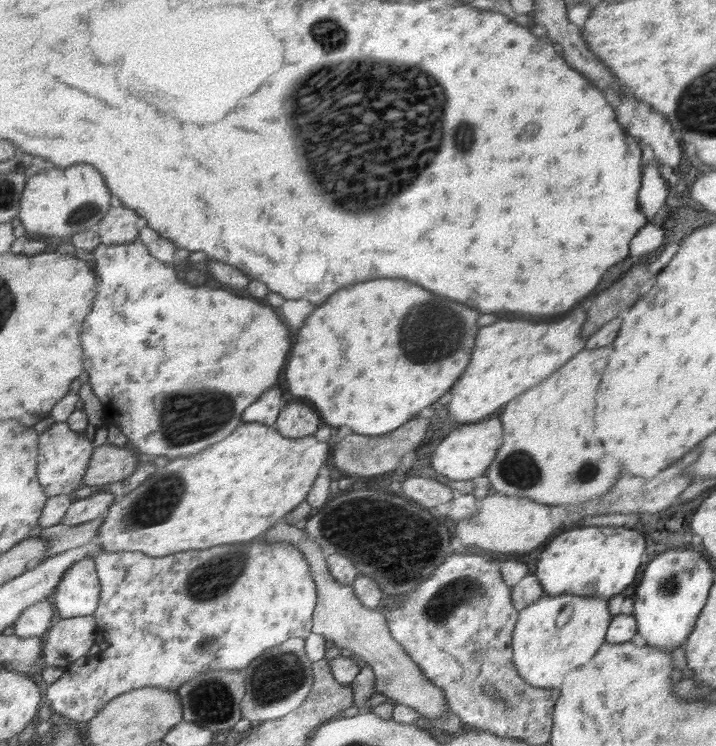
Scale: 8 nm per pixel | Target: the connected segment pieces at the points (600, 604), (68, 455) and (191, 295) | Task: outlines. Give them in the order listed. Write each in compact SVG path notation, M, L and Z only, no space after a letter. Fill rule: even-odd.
M570 593L542 595L538 600L519 611L512 634L514 663L518 674L526 683L539 688L560 688L568 673L586 665L599 653L604 644L606 628L610 624L608 599L583 597ZM565 606L572 606L572 616L562 628L556 626L556 619Z
M54 423L42 433L39 447L39 479L50 497L74 495L78 488L82 489L93 459L88 458L88 448L84 448L84 436L64 436L64 428L60 428L59 423Z
M140 239L134 243L112 245L107 245L103 242L92 252L90 257L93 260L95 272L98 272L97 276L100 278L100 294L98 294L94 312L90 314L88 322L84 322L84 330L82 330L82 342L84 342L84 348L86 348L84 358L88 362L86 370L92 376L90 384L92 384L94 393L104 405L109 405L110 411L113 411L112 414L116 416L116 424L121 428L123 434L142 452L151 455L151 459L167 455L170 460L184 458L186 454L196 456L196 454L204 452L206 448L226 440L230 434L234 434L236 428L240 428L240 425L242 425L242 422L240 422L242 412L252 402L256 402L256 398L260 398L268 388L272 388L276 384L276 380L278 380L278 374L280 374L280 370L282 370L282 366L286 362L286 356L288 356L290 344L292 344L286 324L282 324L278 320L276 312L270 306L262 306L256 300L234 296L230 290L224 290L224 288L220 288L220 290L214 290L214 288L208 288L208 286L194 288L194 286L186 284L184 280L178 280L178 274L173 264L162 262L151 253L147 243L142 242Z

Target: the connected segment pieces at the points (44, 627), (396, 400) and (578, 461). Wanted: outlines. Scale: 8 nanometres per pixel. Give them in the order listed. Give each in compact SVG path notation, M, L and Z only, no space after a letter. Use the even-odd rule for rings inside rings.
M48 601L28 608L15 625L14 634L20 638L42 637L55 626L56 610Z
M378 278L348 286L318 306L300 328L294 354L288 360L286 382L294 396L312 400L312 404L324 414L326 424L350 426L354 432L366 436L388 434L414 418L422 408L434 404L463 376L462 372L474 350L478 316L478 310L432 294L430 290L424 290L408 280ZM402 368L406 372L414 370L408 382L394 380Z
M612 346L590 352L587 348L582 349L572 362L568 362L568 366L562 366L556 374L552 374L552 378L546 378L540 386L528 390L528 394L522 394L520 402L508 402L508 406L500 410L497 415L503 422L503 444L485 473L493 492L529 498L547 505L576 505L576 502L584 502L594 496L602 497L615 485L623 468L616 460L606 456L602 444L594 438L594 400L610 352Z

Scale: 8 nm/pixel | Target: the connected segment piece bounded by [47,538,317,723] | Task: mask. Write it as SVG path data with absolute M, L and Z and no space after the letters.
M253 539L248 544L231 543L232 546L216 546L216 548L206 550L187 550L167 557L151 557L146 553L130 551L104 552L98 556L96 559L103 586L103 597L100 609L96 611L94 616L99 623L99 631L104 633L111 646L107 651L100 653L99 658L86 663L78 663L71 667L61 680L49 686L47 698L51 703L52 710L74 721L88 723L96 718L115 698L124 694L150 687L178 693L184 684L188 684L190 680L194 680L202 674L210 674L210 672L216 672L215 670L244 670L245 666L248 666L254 658L258 658L262 652L266 652L268 648L274 648L274 646L278 646L278 644L282 644L290 638L306 639L313 628L314 607L317 601L316 585L311 577L308 562L290 542L264 542L264 544L260 544L256 540L259 539Z

